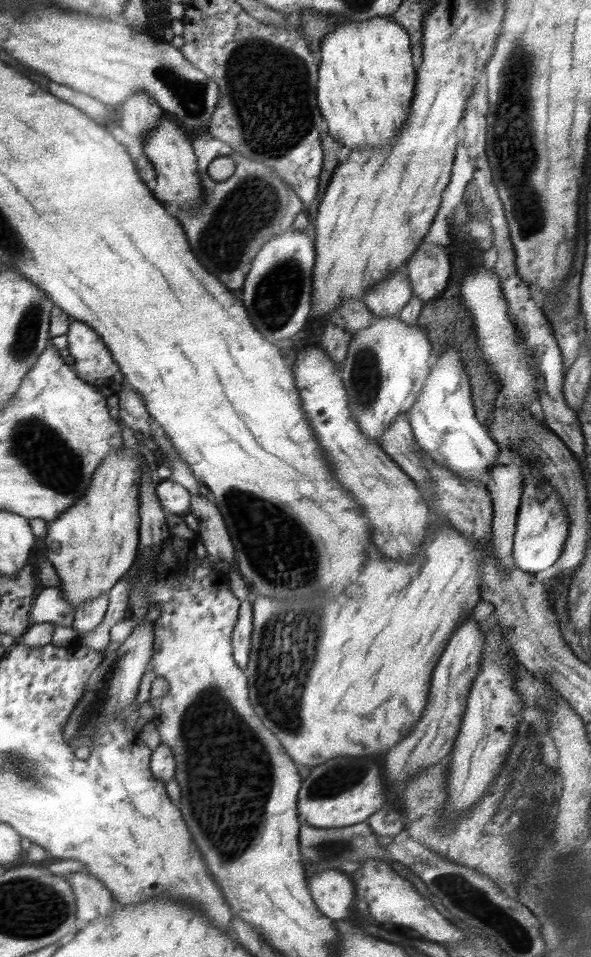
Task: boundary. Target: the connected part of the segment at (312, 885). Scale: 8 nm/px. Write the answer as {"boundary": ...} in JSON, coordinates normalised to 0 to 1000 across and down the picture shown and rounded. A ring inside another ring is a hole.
{"boundary":[[[552,908],[519,918],[525,937],[536,951],[565,961],[579,961],[601,939],[599,921],[591,913]]]}

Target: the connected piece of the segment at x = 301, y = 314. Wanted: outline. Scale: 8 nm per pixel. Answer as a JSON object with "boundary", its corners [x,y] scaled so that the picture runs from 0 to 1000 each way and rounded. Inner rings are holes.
{"boundary":[[[487,237],[484,241],[470,243],[443,256],[443,260],[426,273],[409,302],[409,316],[421,330],[423,336],[447,354],[465,358],[467,355],[487,355],[504,346],[513,345],[514,339],[523,336],[528,322],[528,286],[533,277],[533,254],[514,241]]]}

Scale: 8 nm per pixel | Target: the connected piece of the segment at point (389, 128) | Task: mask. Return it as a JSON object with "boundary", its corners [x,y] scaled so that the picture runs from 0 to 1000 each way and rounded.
{"boundary":[[[638,16],[616,22],[585,22],[575,19],[565,31],[548,37],[536,57],[541,60],[541,67],[536,69],[536,107],[552,124],[558,142],[585,157],[599,154],[650,156],[690,124],[694,108],[701,101],[704,73],[697,66],[694,38],[687,30],[653,16]]]}

